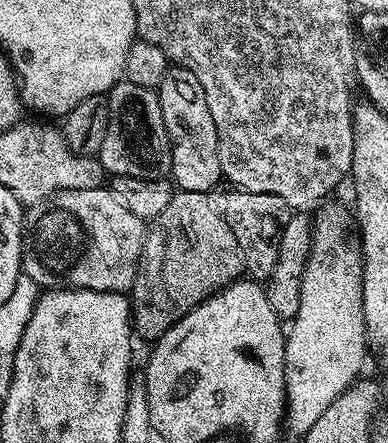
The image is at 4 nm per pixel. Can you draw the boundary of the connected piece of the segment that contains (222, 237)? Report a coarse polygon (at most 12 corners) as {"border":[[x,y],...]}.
{"border":[[179,190],[150,223],[129,291],[158,340],[244,273],[210,193]]}

